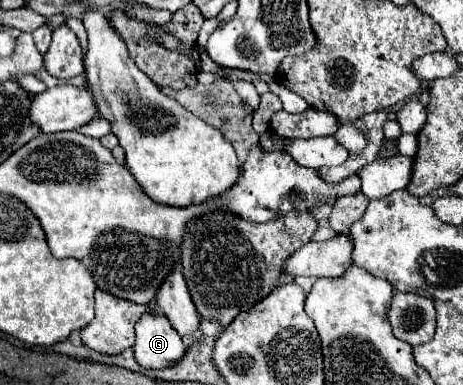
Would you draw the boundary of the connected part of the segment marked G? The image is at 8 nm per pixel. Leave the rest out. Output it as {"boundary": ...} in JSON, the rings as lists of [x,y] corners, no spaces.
{"boundary":[[[145,313],[135,325],[135,361],[145,369],[165,369],[175,365],[187,351],[179,333],[165,315]]]}

